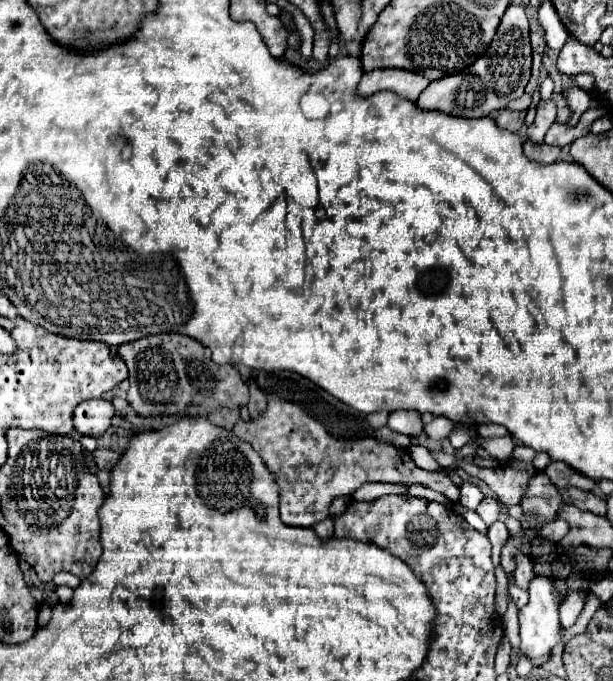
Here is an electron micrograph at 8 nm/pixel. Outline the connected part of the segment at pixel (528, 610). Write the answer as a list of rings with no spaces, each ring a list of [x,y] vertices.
[[[534,577],[530,583],[530,601],[518,611],[520,619],[520,651],[538,659],[550,655],[552,647],[560,641],[558,607],[562,599],[552,593],[552,579]]]

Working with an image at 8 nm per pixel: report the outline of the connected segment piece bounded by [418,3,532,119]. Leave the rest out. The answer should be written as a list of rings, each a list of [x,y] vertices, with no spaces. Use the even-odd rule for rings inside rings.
[[[510,3],[504,11],[500,25],[486,53],[476,59],[468,71],[460,71],[438,81],[432,81],[422,95],[418,97],[418,105],[424,109],[436,109],[456,117],[486,117],[490,111],[504,109],[508,101],[520,97],[528,85],[532,69],[532,47],[530,47],[530,27],[528,15],[524,7]]]

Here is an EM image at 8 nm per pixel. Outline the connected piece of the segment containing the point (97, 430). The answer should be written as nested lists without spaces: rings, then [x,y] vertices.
[[[90,399],[74,409],[74,429],[80,435],[100,437],[112,425],[112,417],[114,417],[114,407],[110,401]]]

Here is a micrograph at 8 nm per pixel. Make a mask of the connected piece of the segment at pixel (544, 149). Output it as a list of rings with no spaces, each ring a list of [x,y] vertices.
[[[526,141],[524,143],[524,155],[532,161],[538,161],[538,163],[554,163],[560,155],[560,149],[558,147],[550,147],[546,143],[532,143],[532,141]]]

